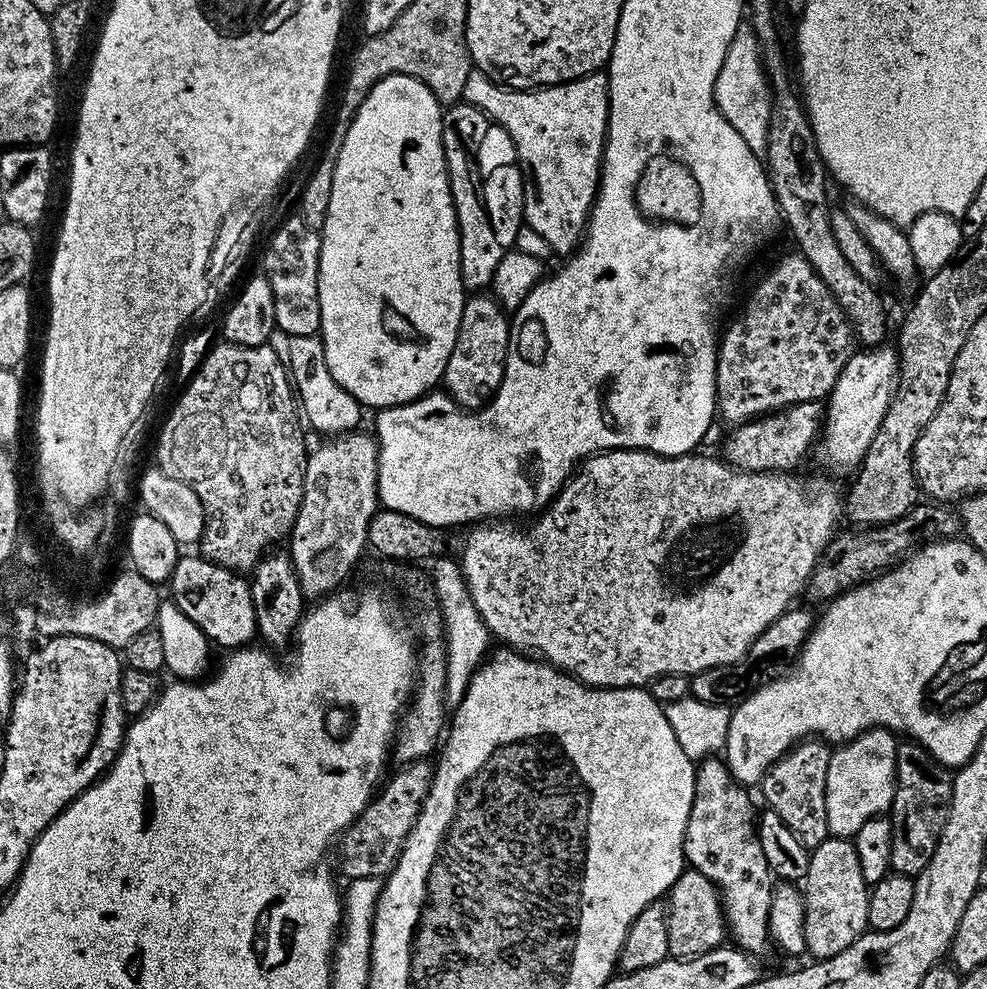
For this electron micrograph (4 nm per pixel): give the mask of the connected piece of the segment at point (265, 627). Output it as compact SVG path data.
M272 550L257 562L250 573L250 598L254 602L254 618L259 639L269 649L284 648L293 643L300 617L306 611L306 597L300 589L300 579L287 551Z

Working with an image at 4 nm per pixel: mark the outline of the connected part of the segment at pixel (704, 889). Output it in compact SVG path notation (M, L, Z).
M685 870L672 883L666 893L666 907L668 910L668 954L677 960L689 960L691 956L701 956L710 950L721 947L726 940L726 925L724 907L721 904L720 893L706 874L695 870Z

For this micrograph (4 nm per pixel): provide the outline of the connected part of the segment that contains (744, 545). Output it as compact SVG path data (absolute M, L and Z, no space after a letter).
M639 448L598 452L577 467L555 500L533 519L537 520L529 528L511 528L508 522L480 522L469 527L458 561L470 598L491 635L504 643L501 645L518 652L536 654L540 651L539 655L552 667L592 688L642 688L666 674L691 678L702 670L734 664L743 658L754 638L788 611L792 596L805 591L810 574L837 531L836 519L842 516L842 496L828 484L808 487L792 476L796 474L742 472L723 459L696 455L700 454L660 456L657 452L641 452Z

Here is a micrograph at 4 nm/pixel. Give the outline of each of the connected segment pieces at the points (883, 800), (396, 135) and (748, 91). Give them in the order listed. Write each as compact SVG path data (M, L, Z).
M870 728L862 735L854 737L837 747L830 758L830 770L826 770L826 822L828 823L828 831L833 836L842 836L845 838L855 837L858 830L862 830L862 822L867 820L874 820L883 817L885 813L892 807L892 799L894 798L896 788L896 747L898 740L893 733L889 732L887 728Z
M387 76L374 85L365 95L362 106L356 112L356 117L352 120L350 130L346 134L346 138L342 142L342 150L338 154L338 162L334 170L334 186L330 190L330 206L326 214L326 222L322 229L320 237L320 277L318 278L318 290L320 291L320 309L322 310L322 322L320 323L319 337L324 342L326 350L326 366L330 366L330 374L334 374L334 378L338 382L338 386L345 388L352 397L365 409L379 410L389 408L390 406L398 406L399 404L408 404L411 400L417 400L420 396L426 395L427 392L433 391L443 381L444 371L446 370L446 362L450 362L450 350L454 350L454 342L458 338L458 326L462 322L462 310L466 299L466 289L462 282L462 274L460 273L460 231L456 225L456 207L452 201L452 187L448 181L448 163L444 160L444 143L442 142L442 105L436 101L434 94L425 84L418 82L409 76Z
M742 22L731 40L730 50L723 60L722 70L715 80L716 108L742 135L748 148L763 153L768 144L769 119L772 117L772 91L760 64L759 44L752 27Z

